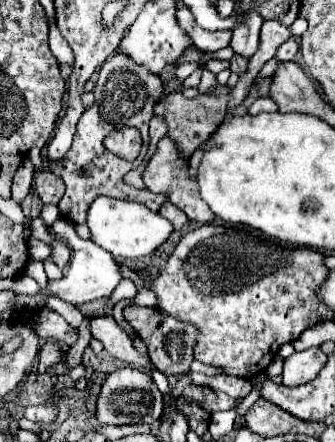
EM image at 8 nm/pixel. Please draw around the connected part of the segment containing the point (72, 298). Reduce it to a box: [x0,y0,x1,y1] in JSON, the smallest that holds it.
[16,220,122,310]

